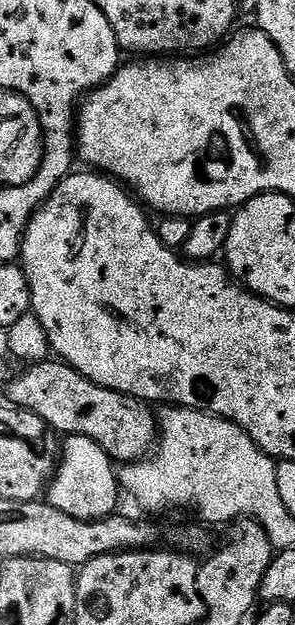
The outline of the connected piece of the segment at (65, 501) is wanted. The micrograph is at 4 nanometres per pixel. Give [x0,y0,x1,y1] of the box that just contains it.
[45,436,121,521]

